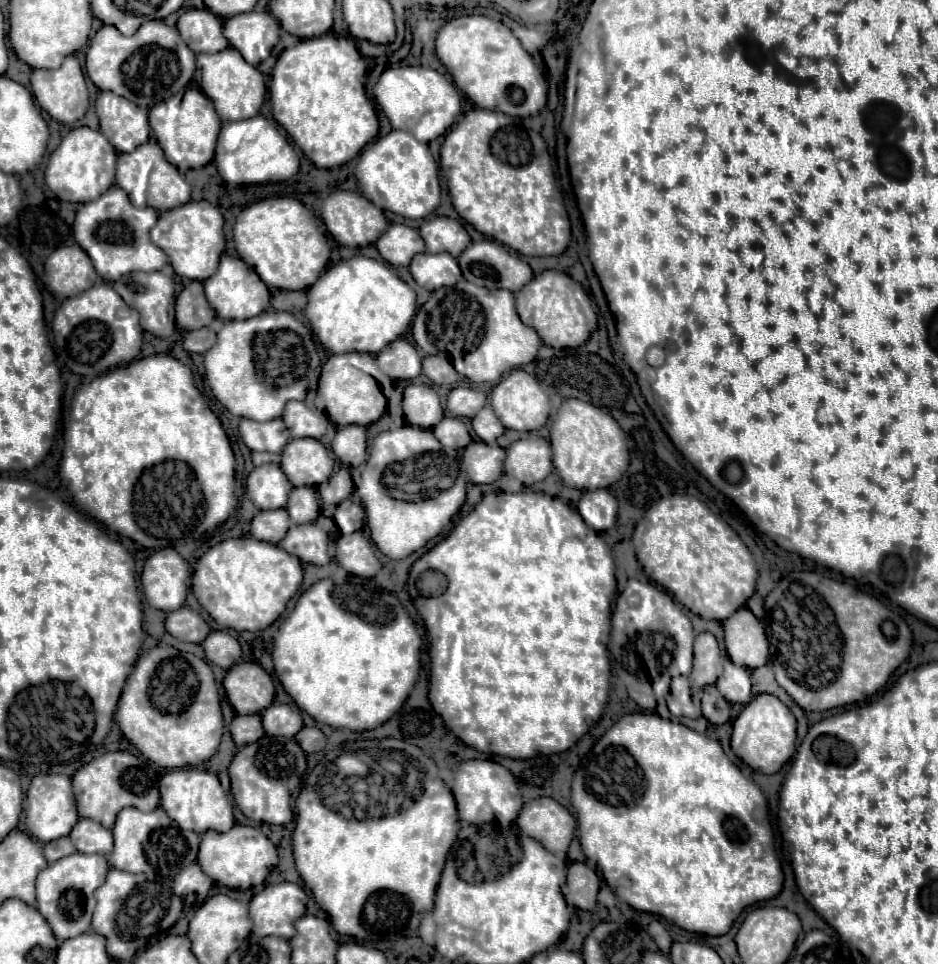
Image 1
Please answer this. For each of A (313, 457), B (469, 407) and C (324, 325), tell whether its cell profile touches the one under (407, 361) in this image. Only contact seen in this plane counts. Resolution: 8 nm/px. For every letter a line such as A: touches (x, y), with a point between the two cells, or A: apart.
A: apart
B: apart
C: touches (389, 343)

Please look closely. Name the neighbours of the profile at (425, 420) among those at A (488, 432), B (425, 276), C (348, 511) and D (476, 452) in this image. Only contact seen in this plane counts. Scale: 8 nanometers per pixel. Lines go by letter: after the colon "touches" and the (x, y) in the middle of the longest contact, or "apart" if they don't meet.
A: apart
B: apart
C: apart
D: apart

